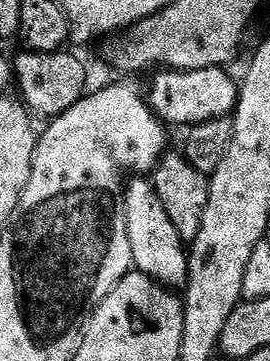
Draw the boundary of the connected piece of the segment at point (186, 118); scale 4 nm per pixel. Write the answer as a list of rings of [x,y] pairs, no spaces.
[[[225,67],[185,71],[168,68],[163,72],[165,74],[153,80],[152,87],[147,87],[146,97],[152,109],[169,127],[191,128],[215,118],[227,118],[235,111],[236,102],[240,99],[240,87]]]

